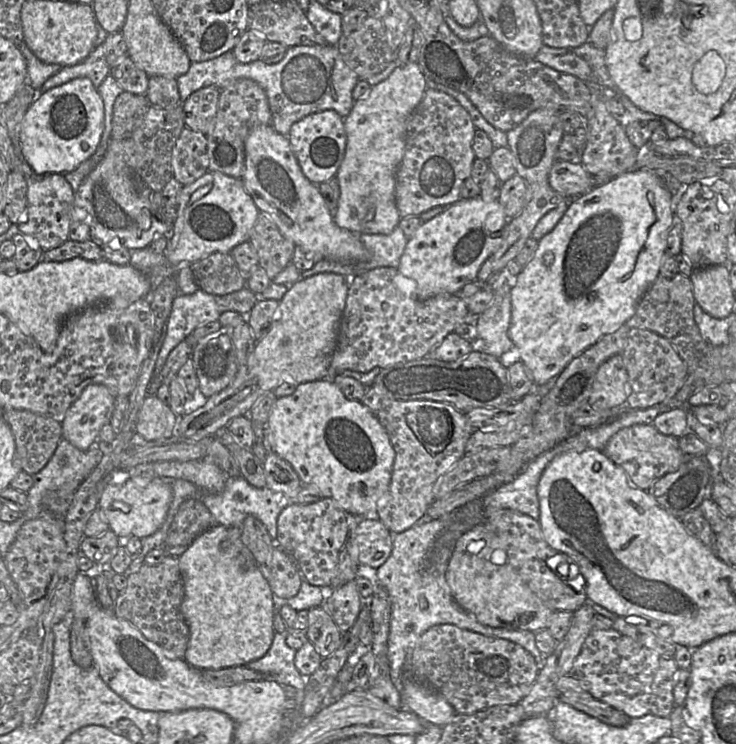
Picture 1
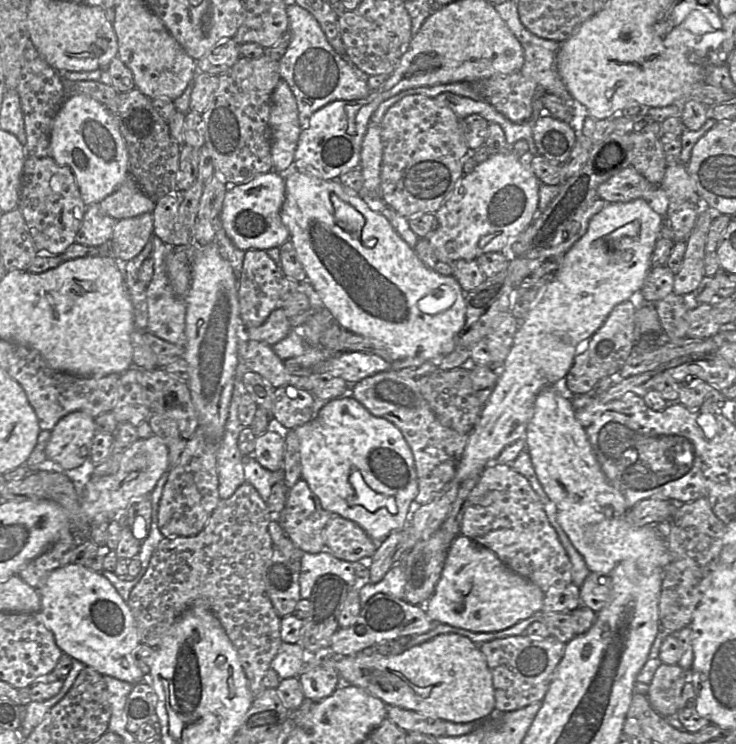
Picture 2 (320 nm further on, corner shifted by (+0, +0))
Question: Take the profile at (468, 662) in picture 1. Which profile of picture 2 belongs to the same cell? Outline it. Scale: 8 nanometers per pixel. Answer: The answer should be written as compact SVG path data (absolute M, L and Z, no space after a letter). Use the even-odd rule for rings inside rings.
M525 634L487 641L478 646L492 674L497 713L515 711L541 702L565 648L565 644L552 635L547 638L533 638Z

